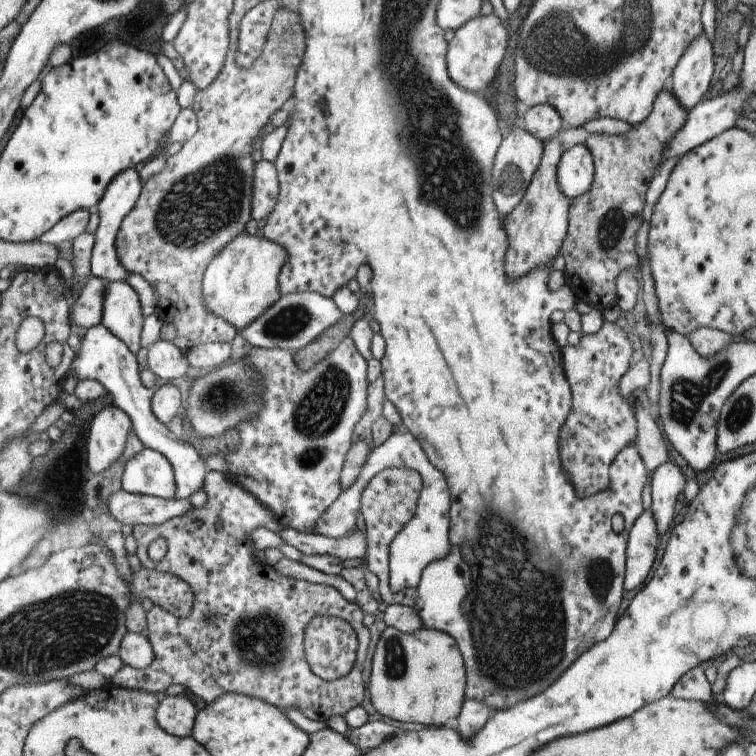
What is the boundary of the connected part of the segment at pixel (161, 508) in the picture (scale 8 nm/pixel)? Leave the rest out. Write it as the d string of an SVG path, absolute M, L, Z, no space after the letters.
M122 489L107 496L107 512L120 525L158 526L189 512L186 499L163 499L155 496L129 494Z

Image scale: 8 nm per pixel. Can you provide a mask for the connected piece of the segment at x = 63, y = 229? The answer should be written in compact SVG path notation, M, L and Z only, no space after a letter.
M77 209L60 218L47 232L38 238L39 243L58 245L66 240L73 240L84 232L91 210Z

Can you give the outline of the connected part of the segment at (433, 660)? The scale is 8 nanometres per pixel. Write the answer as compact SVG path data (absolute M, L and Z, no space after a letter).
M386 627L371 656L371 675L367 690L373 709L385 718L399 722L418 722L424 726L443 727L443 724L460 714L465 700L465 672L461 654L455 642L445 633L431 628L418 628L409 634Z

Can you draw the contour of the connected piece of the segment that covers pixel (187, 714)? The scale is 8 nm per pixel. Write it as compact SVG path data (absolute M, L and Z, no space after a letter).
M182 694L164 696L155 708L157 726L173 737L189 737L195 716L195 706Z

